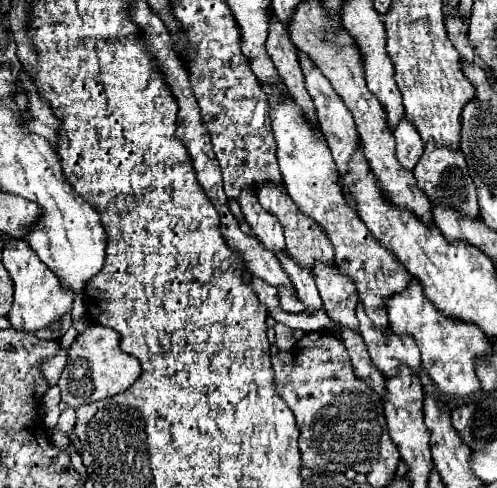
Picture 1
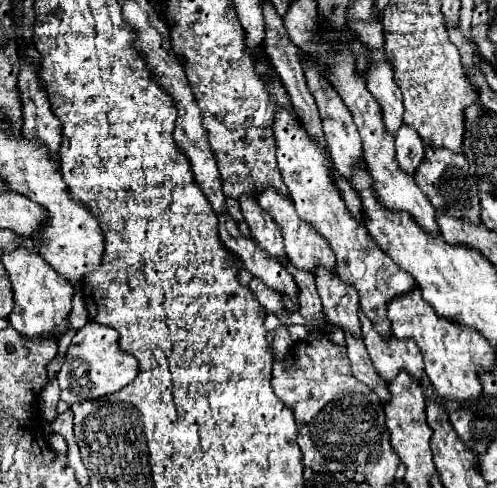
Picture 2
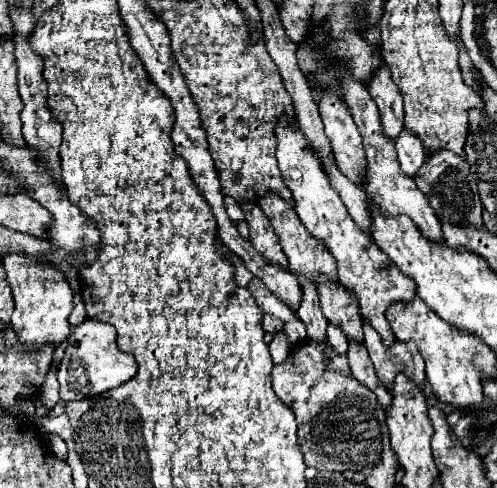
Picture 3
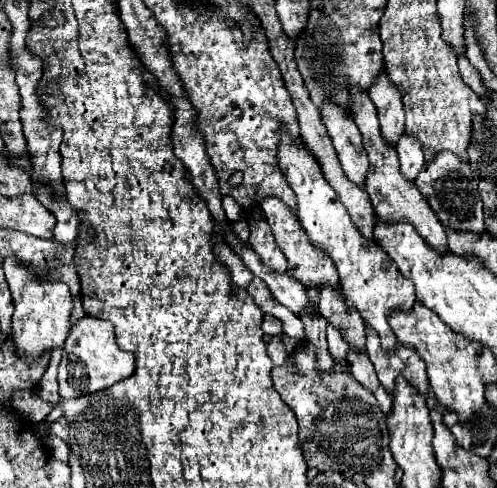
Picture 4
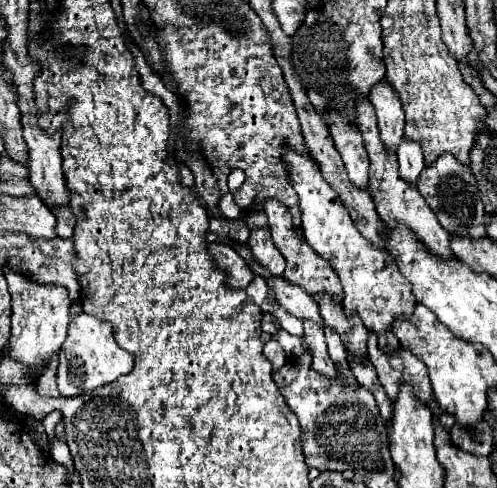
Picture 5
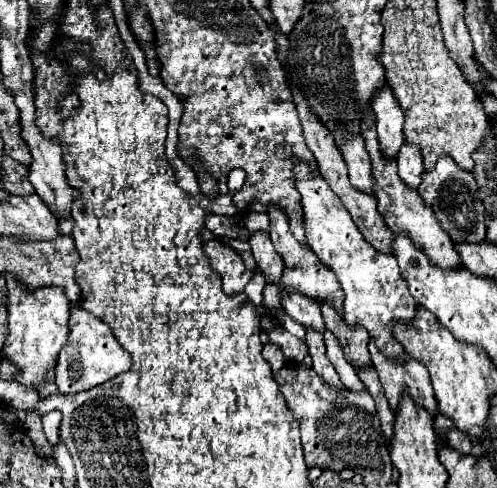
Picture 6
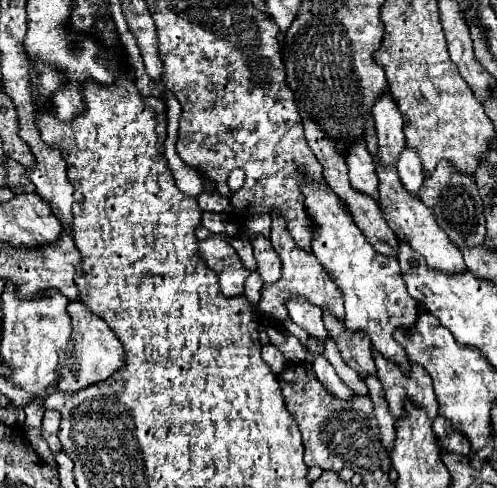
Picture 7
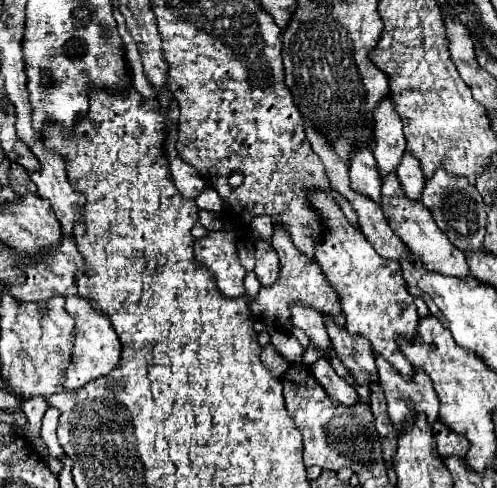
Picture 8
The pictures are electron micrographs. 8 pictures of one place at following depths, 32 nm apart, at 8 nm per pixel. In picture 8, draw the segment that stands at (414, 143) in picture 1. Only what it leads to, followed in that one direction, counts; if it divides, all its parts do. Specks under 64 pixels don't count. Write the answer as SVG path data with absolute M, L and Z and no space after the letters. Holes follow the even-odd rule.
M404 152L404 158L396 170L396 176L400 180L400 186L410 200L420 200L422 198L422 188L424 188L424 174L420 172L420 164L416 164L414 156L408 156Z

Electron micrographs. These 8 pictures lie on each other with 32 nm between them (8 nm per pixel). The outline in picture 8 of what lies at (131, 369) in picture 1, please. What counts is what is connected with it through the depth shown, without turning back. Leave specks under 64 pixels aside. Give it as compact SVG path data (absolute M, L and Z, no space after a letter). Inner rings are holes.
M68 296L68 314L74 318L74 341L71 362L66 369L66 380L63 384L65 390L75 390L84 386L88 380L94 380L98 376L106 376L112 368L116 368L122 344L112 328L112 322L108 314L96 310L86 298L80 296Z

